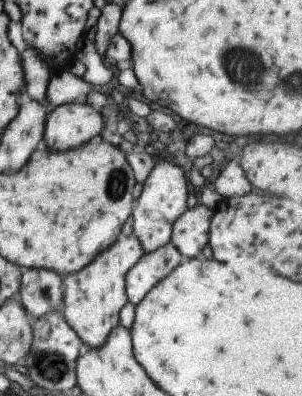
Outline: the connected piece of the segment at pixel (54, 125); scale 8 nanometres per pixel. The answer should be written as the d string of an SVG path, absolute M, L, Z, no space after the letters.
M72 102L51 108L43 124L44 144L50 150L68 150L88 144L99 134L103 118L86 102Z

